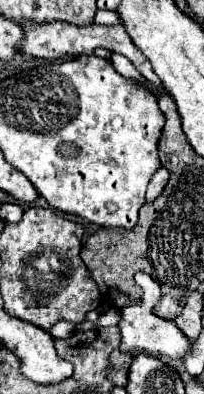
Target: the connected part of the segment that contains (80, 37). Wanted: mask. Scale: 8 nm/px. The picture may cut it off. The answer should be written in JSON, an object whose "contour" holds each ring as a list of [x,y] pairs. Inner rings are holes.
{"contour":[[[21,21],[19,23],[21,29],[23,29],[23,35],[25,39],[17,45],[17,51],[23,53],[23,55],[31,55],[35,59],[61,59],[65,55],[81,55],[81,53],[93,53],[95,47],[103,47],[111,53],[119,53],[123,57],[127,57],[135,67],[137,71],[163,95],[167,93],[165,85],[161,83],[161,79],[153,73],[147,57],[133,45],[133,41],[129,41],[129,35],[125,33],[123,25],[109,25],[109,27],[103,27],[103,25],[85,25],[85,27],[79,27],[79,25],[71,25],[67,21],[53,21],[53,23],[33,23],[33,21]]]}

